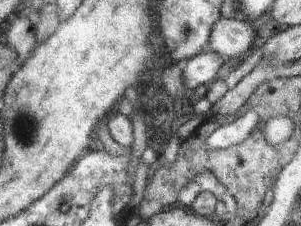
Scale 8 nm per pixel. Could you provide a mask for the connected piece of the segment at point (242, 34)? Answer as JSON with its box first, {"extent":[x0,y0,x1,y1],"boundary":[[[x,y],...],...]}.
{"extent":[210,17,256,60],"boundary":[[[223,17],[214,27],[210,49],[229,60],[230,57],[246,55],[252,46],[254,47],[254,39],[256,39],[256,31],[250,21]]]}

